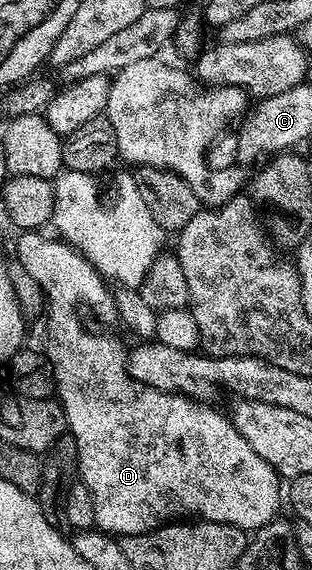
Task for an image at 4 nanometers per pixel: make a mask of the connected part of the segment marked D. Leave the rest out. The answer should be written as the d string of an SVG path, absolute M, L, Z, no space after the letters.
M26 232L21 235L22 239L18 242L18 258L22 261L22 266L27 275L33 278L35 282L38 283L42 288L42 292L45 298L45 306L44 306L44 315L46 314L46 346L44 345L44 353L46 359L54 365L54 385L56 387L56 398L57 401L62 403L62 411L64 412L64 416L66 417L66 425L68 427L68 434L74 438L76 448L78 449L78 465L77 465L77 473L80 475L80 481L84 483L85 486L89 488L92 492L92 504L94 505L94 511L96 512L96 527L103 534L113 535L113 536L125 536L127 534L147 534L149 530L156 530L160 526L167 525L168 520L186 520L186 519L194 519L201 520L203 522L219 522L220 524L232 524L236 528L240 528L241 530L245 530L247 532L253 532L255 530L259 530L261 526L267 526L272 521L275 521L276 515L274 514L278 510L278 485L280 485L280 479L278 477L278 473L268 465L263 458L260 456L256 456L256 452L252 448L252 444L248 444L248 440L244 440L244 436L240 436L240 432L235 428L233 421L229 417L226 418L222 414L217 414L216 411L210 410L214 408L209 408L207 405L204 405L201 402L195 402L186 397L184 394L162 394L156 388L152 388L151 386L143 386L142 383L137 382L135 378L130 375L130 367L128 365L128 346L125 346L124 343L121 342L118 338L113 338L110 334L89 334L86 331L86 326L82 323L82 318L78 315L78 309L81 306L102 306L111 301L112 294L109 290L106 291L106 285L108 285L107 279L104 278L101 274L99 274L98 270L85 258L80 251L77 250L75 246L71 246L70 243L62 241L61 237L53 236L54 238L45 238L45 233L42 232Z

